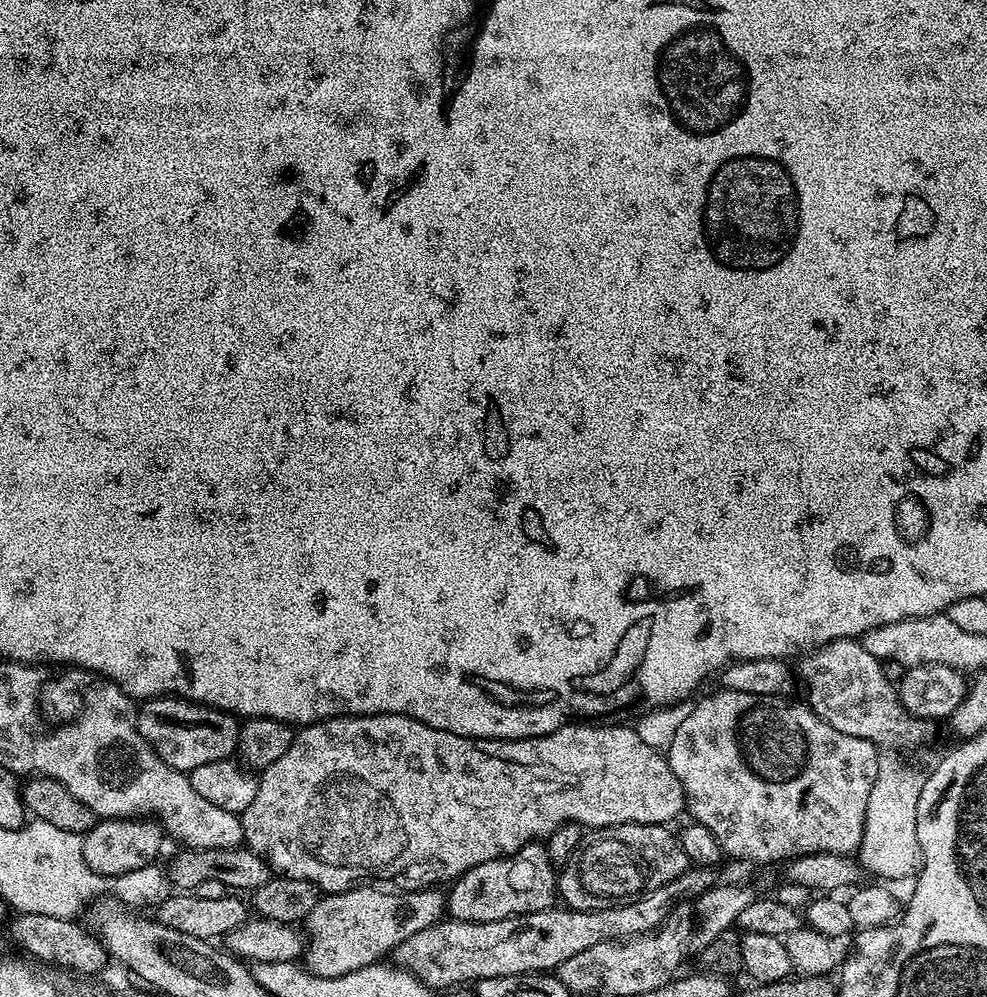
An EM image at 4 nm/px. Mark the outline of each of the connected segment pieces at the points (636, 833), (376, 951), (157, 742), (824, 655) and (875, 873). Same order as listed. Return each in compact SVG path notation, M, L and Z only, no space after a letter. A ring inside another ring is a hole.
M619 824L589 831L559 869L559 899L575 911L589 912L666 886L690 867L688 855L672 830L663 824Z
M361 886L348 892L321 895L314 910L302 921L306 933L303 967L322 978L338 978L391 957L406 938L445 919L446 896L439 887L383 892L380 886Z
M156 696L153 700L143 701L135 709L134 723L162 762L186 773L198 766L206 766L206 762L229 759L238 746L241 726L241 721L230 712L178 696Z
M859 639L831 640L829 644L807 653L800 662L800 676L804 679L804 692L808 695L807 707L811 708L814 714L818 714L818 718L834 726L834 730L842 730L842 734L850 734L854 738L866 738L866 742L876 745L880 750L916 748L931 738L933 721L911 716L900 705L897 689L884 675L882 662L874 658L874 654L869 654Z
M881 755L878 762L878 778L874 778L870 798L866 802L864 833L858 849L861 869L872 875L869 877L884 882L915 877L922 863L922 850L918 846L918 798L926 776L923 771L920 773L892 756L895 755Z

